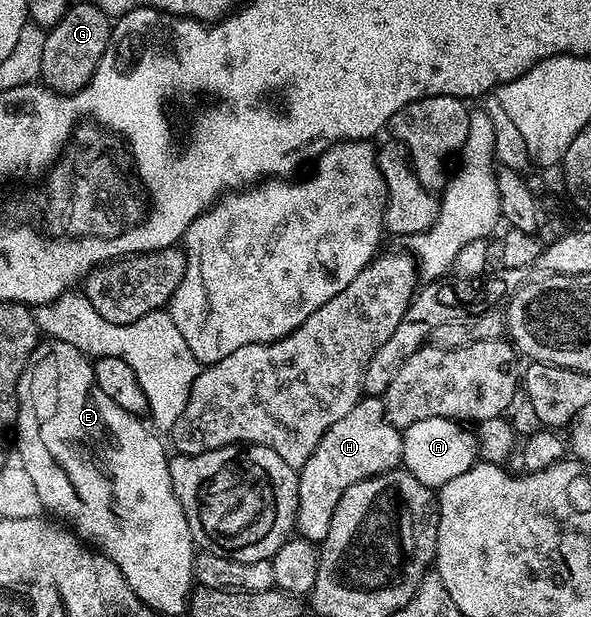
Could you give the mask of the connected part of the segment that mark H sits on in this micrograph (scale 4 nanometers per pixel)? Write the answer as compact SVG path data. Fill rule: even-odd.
M362 397L361 401L343 416L343 420L335 420L331 428L319 440L315 452L307 460L307 464L299 467L297 475L297 524L296 533L309 542L319 544L331 529L331 516L335 516L335 504L351 488L351 484L359 484L359 480L367 480L371 476L379 476L388 470L396 470L402 465L403 452L402 431L391 424L385 415L385 404L380 397Z

